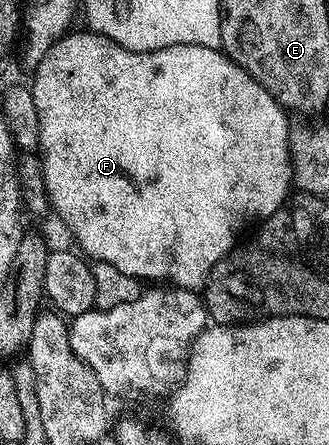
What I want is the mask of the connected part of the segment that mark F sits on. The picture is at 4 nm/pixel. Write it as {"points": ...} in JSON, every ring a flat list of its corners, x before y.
{"points":[[72,29,62,35,51,46,49,53,41,57,39,64,33,68,32,75,35,76,29,80,33,105,37,105,37,121,41,121,39,151,51,211,63,218,64,225,79,242,78,250,88,260,113,265,113,269,121,269,121,273,129,273,140,281,151,279,147,281,162,281,167,285,188,289,202,288,217,261,225,258,236,246,247,219,262,221,269,218,288,202,292,194,291,154,287,140,288,112,245,68,238,67,222,50,201,45,173,45,156,51,130,51,109,37,98,35,90,29,82,30]]}

